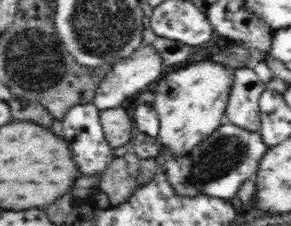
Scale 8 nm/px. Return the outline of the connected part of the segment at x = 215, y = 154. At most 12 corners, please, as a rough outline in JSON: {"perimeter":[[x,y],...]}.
{"perimeter":[[224,122],[160,169],[178,195],[231,199],[268,146]]}

